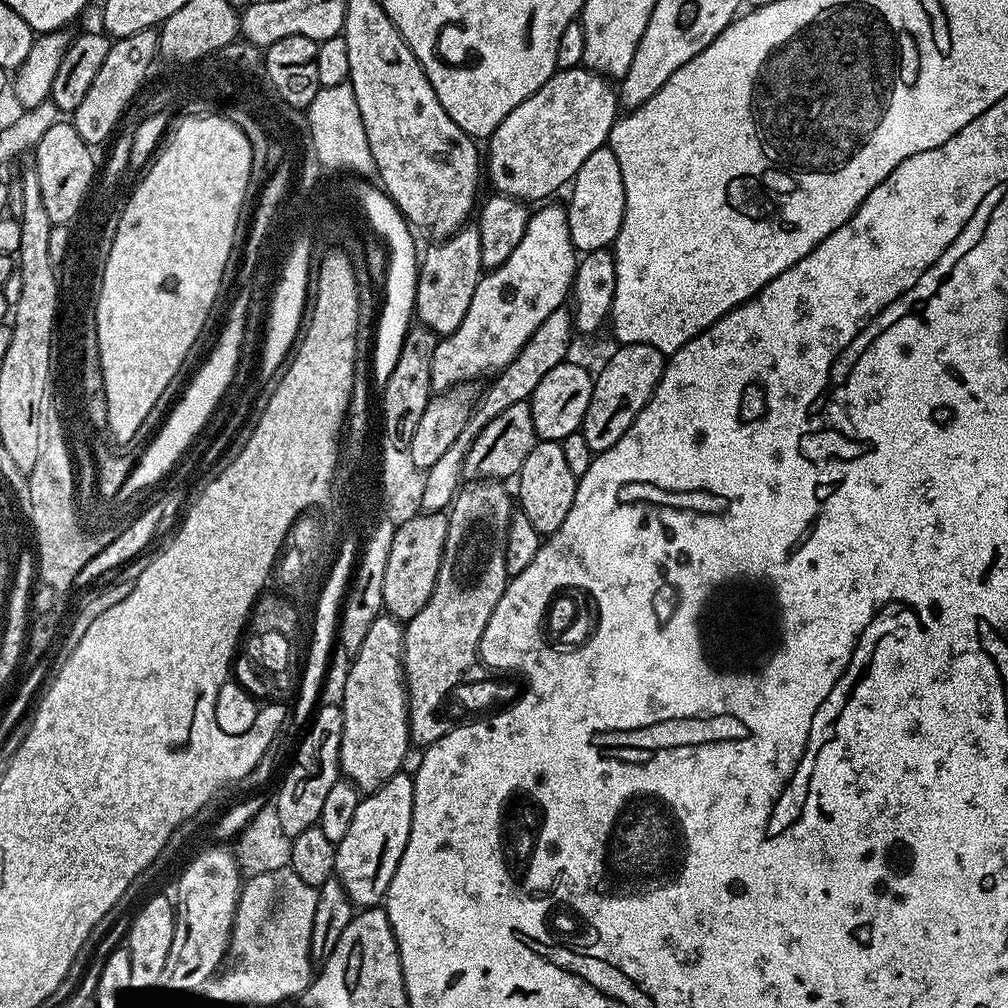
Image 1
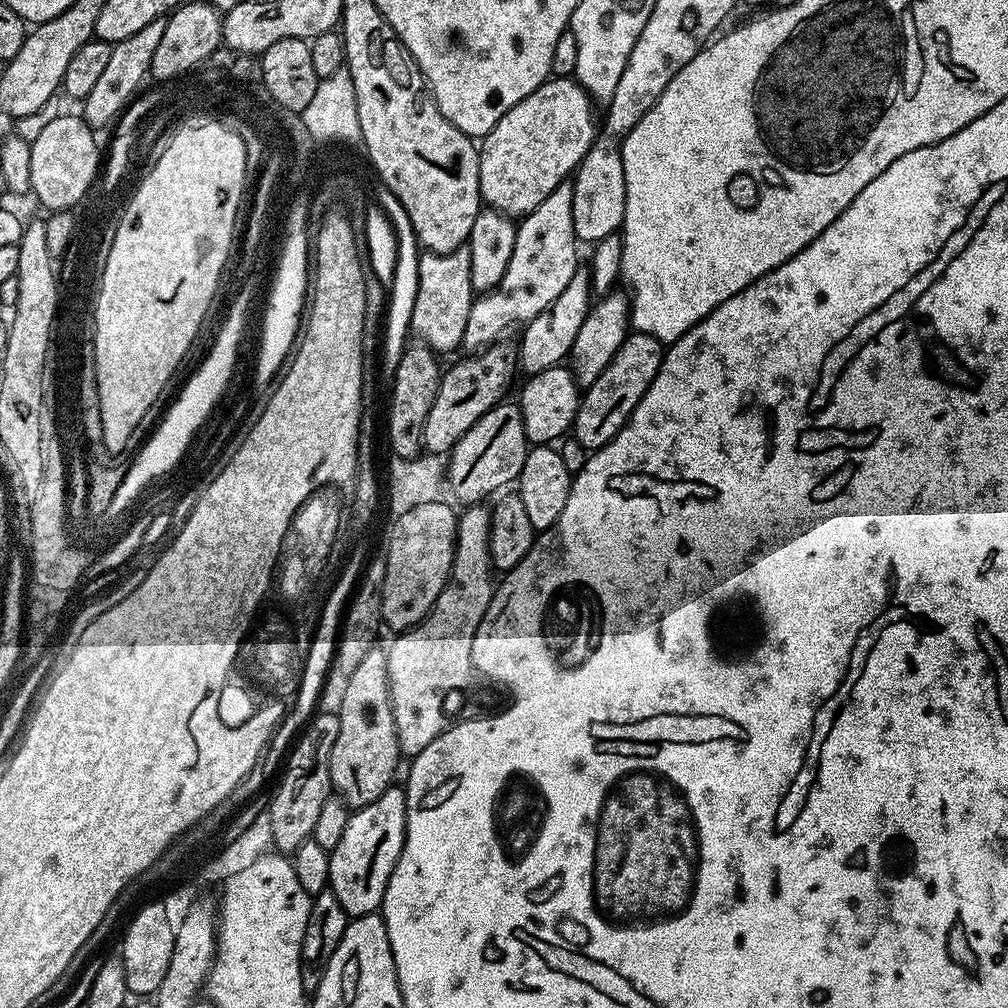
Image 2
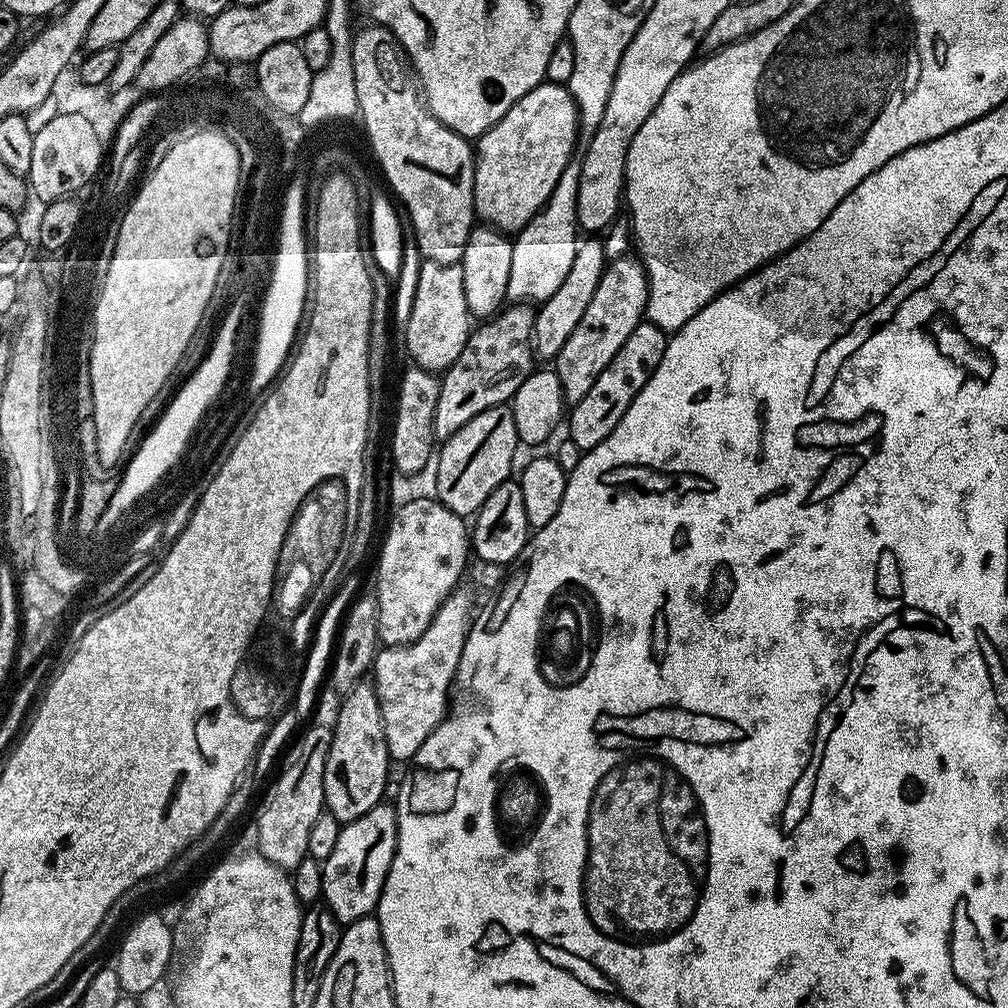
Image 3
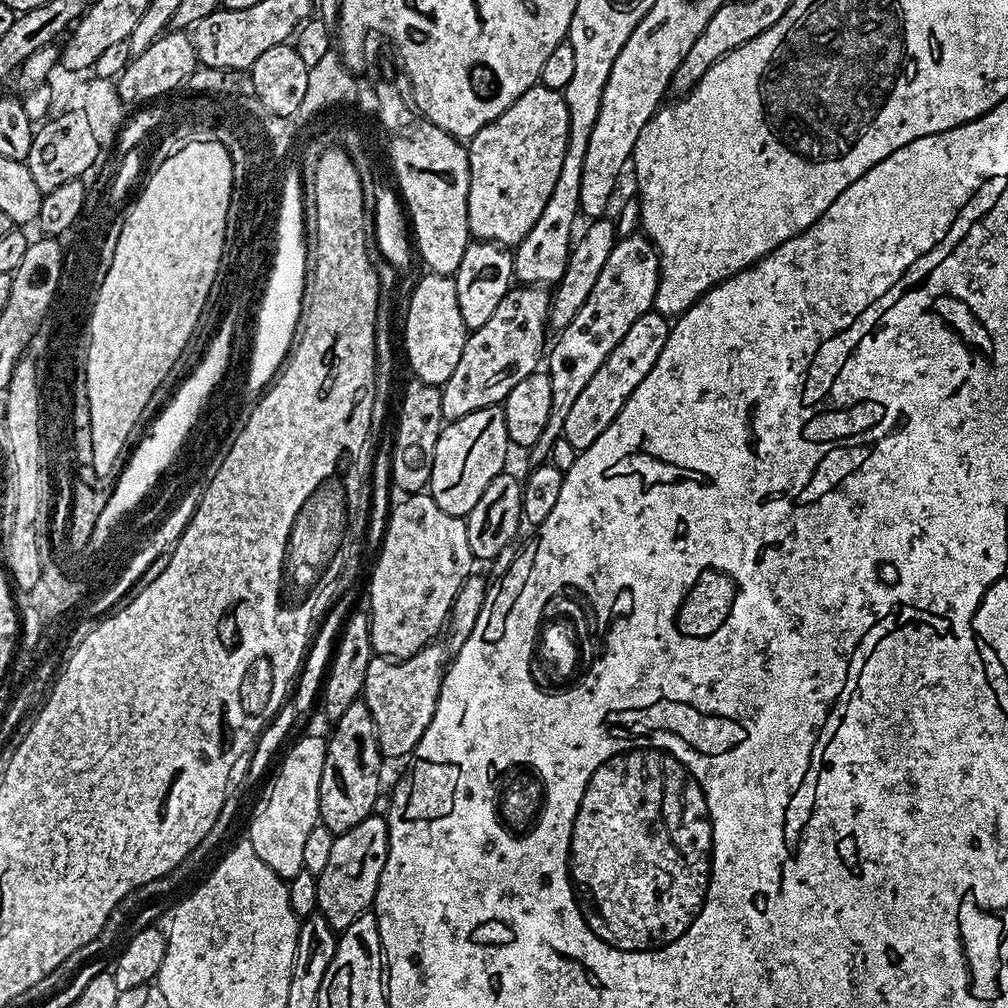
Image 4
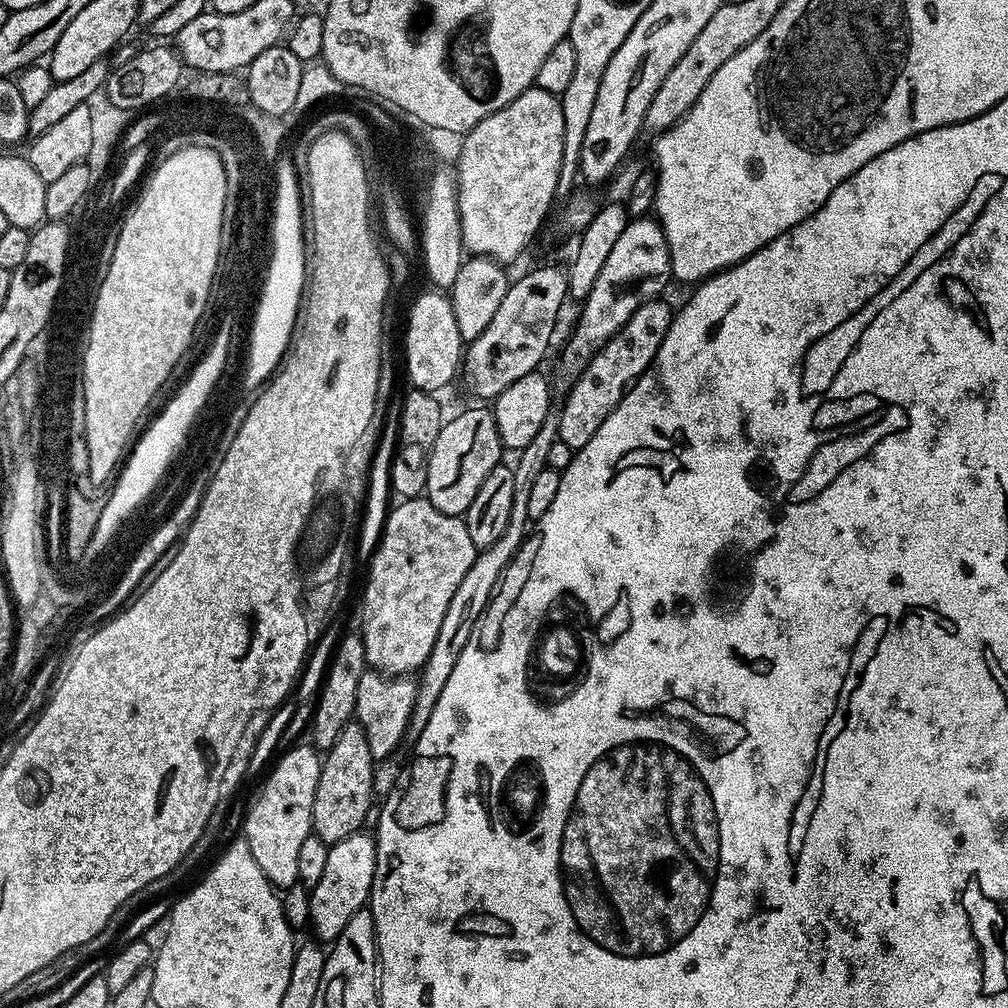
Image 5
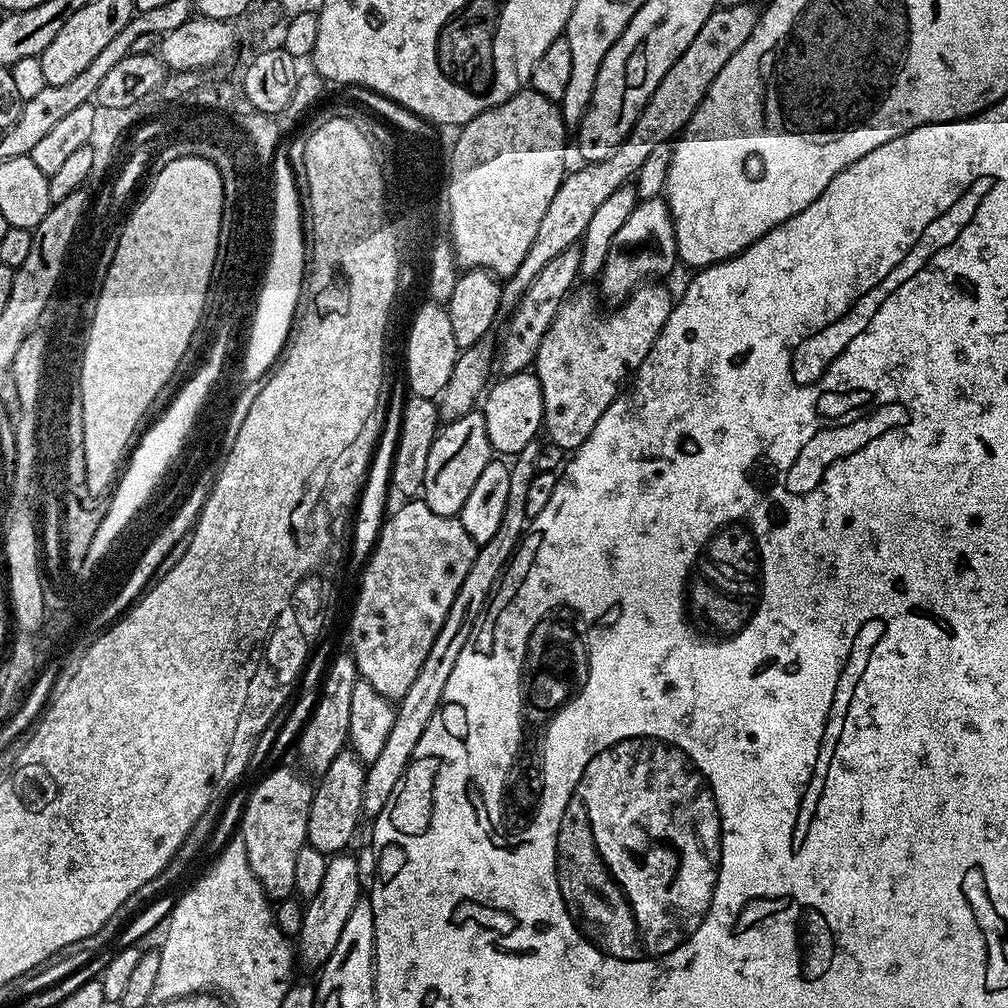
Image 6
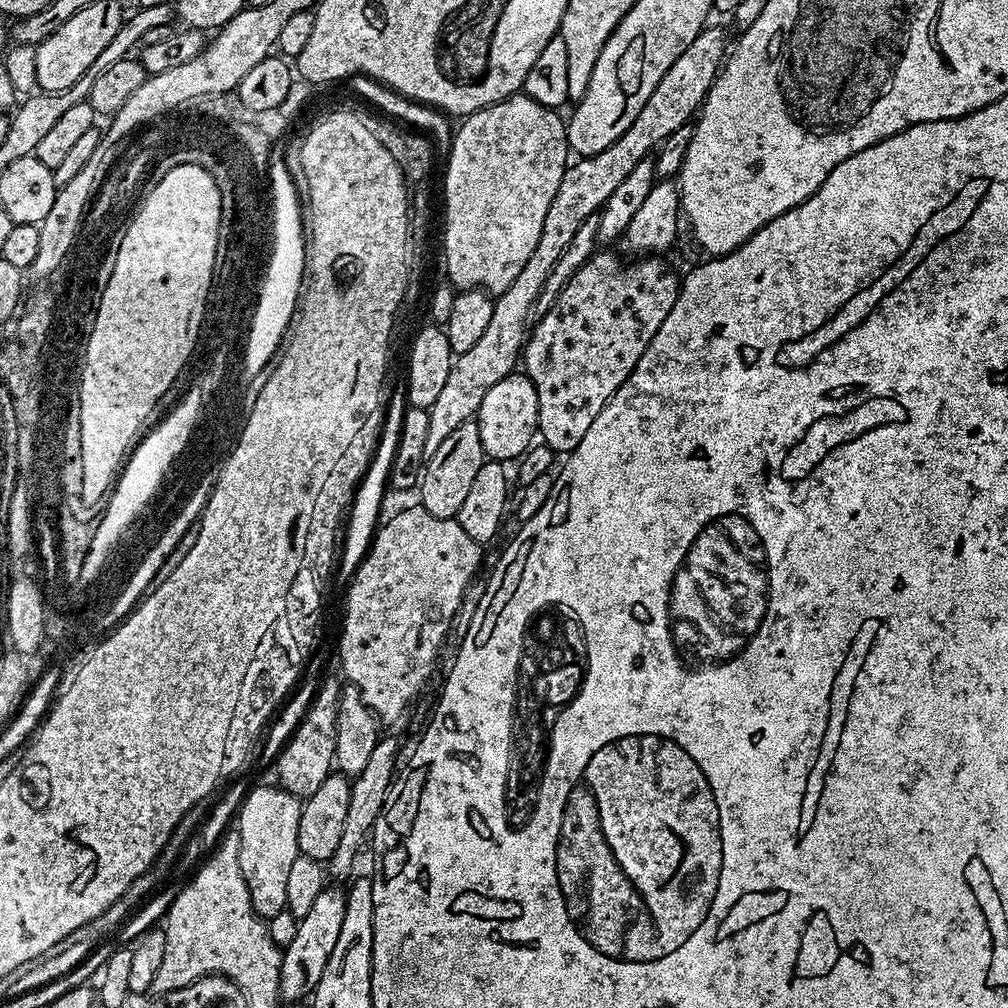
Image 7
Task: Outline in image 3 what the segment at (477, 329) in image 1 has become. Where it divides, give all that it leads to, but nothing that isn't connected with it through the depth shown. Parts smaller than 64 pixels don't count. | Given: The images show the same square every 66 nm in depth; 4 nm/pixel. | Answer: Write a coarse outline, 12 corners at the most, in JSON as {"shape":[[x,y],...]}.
{"shape":[[579,155],[515,233],[507,299],[543,302],[578,243]]}

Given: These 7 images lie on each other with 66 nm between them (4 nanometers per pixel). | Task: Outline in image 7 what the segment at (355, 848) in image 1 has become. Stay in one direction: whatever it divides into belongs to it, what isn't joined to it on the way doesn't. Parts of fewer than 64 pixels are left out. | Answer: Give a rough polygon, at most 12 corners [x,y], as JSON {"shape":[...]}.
{"shape":[[325,886],[282,948],[281,1001],[322,982],[347,909]]}

